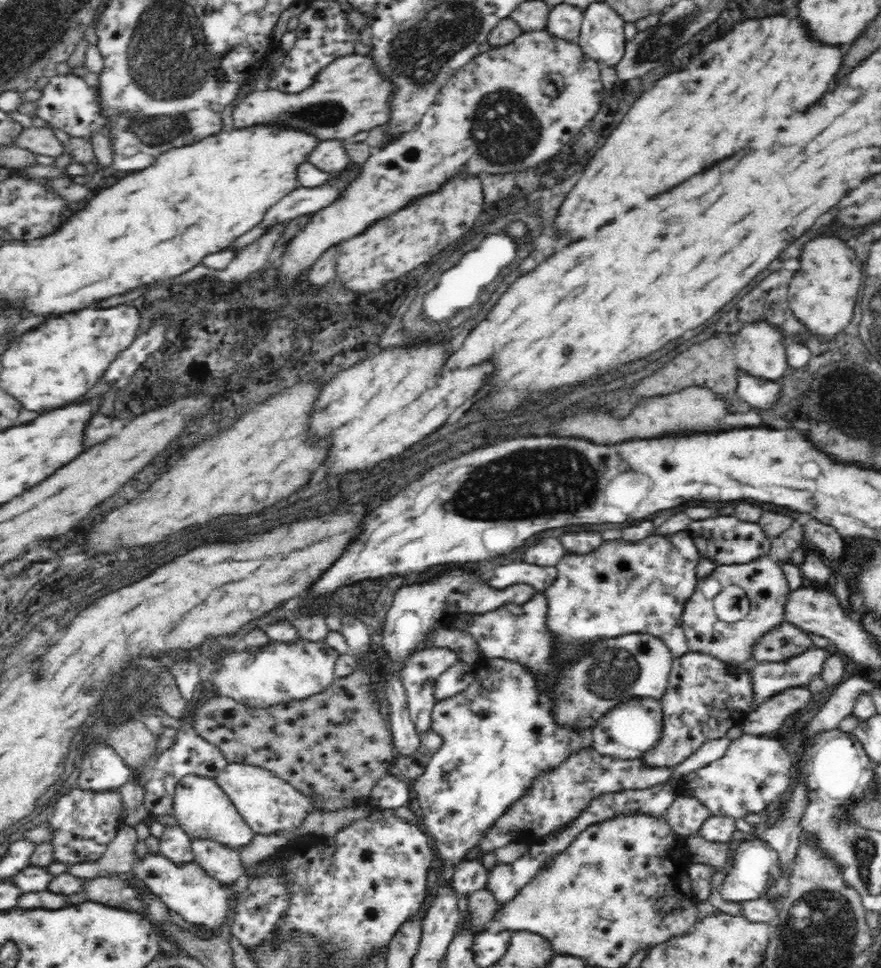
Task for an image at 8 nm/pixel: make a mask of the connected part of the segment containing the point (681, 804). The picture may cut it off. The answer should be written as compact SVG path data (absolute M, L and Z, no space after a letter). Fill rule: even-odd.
M678 795L674 797L672 804L667 806L662 817L674 833L689 837L696 834L696 830L702 826L702 822L709 816L708 809L704 808L698 799Z

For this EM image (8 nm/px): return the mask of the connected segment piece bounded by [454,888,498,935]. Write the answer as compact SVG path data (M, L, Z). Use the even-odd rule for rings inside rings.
M480 889L468 895L468 908L462 912L460 920L456 922L454 935L460 931L468 929L470 933L476 933L483 930L485 924L490 922L498 912L496 902L490 895L488 889Z

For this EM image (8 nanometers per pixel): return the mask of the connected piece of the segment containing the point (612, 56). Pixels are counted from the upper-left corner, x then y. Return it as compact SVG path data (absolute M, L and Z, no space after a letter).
M602 3L590 5L584 18L578 43L588 59L600 66L615 67L624 58L626 21L610 6Z

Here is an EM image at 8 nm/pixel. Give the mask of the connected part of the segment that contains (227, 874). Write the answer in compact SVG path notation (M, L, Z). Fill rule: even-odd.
M190 837L194 862L222 882L235 882L242 871L240 853L229 844L212 838Z

